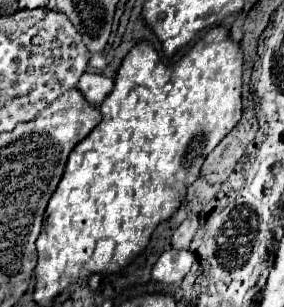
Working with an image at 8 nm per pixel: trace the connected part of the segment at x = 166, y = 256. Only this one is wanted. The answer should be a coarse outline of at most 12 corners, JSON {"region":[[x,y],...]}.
{"region":[[165,250],[151,278],[181,282],[193,264],[189,250]]}

